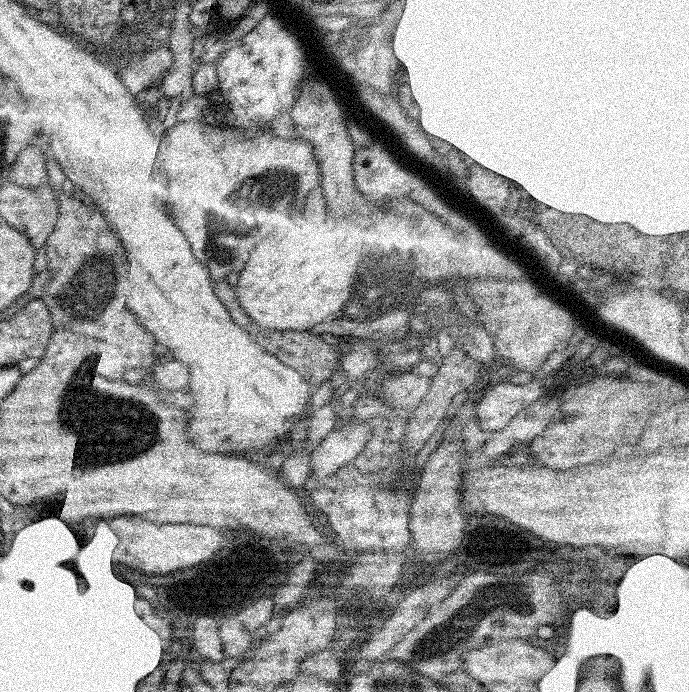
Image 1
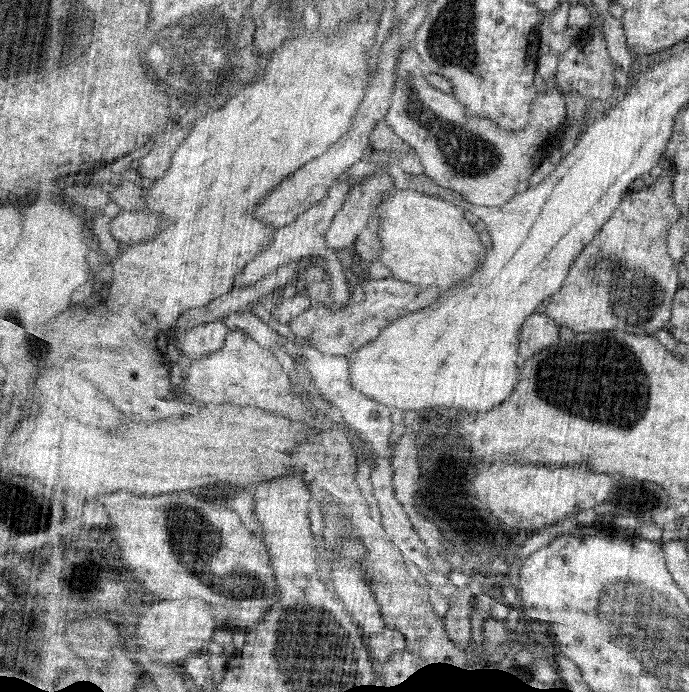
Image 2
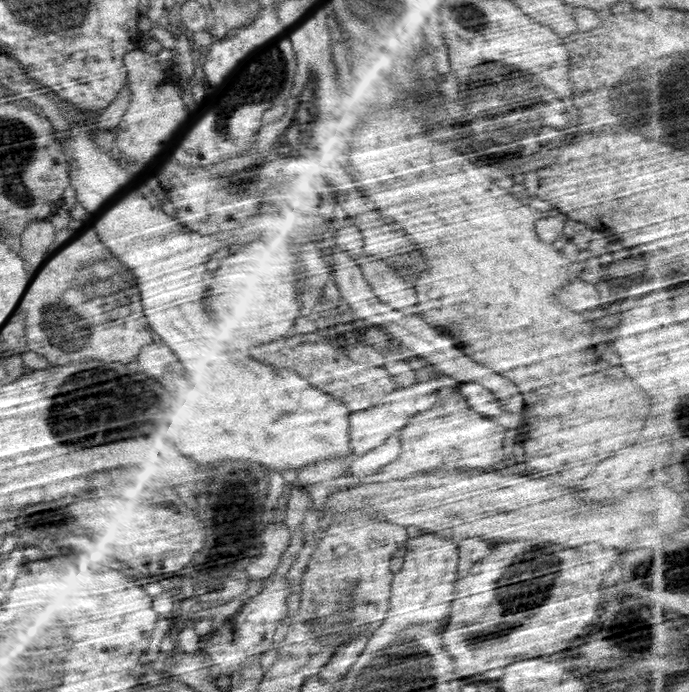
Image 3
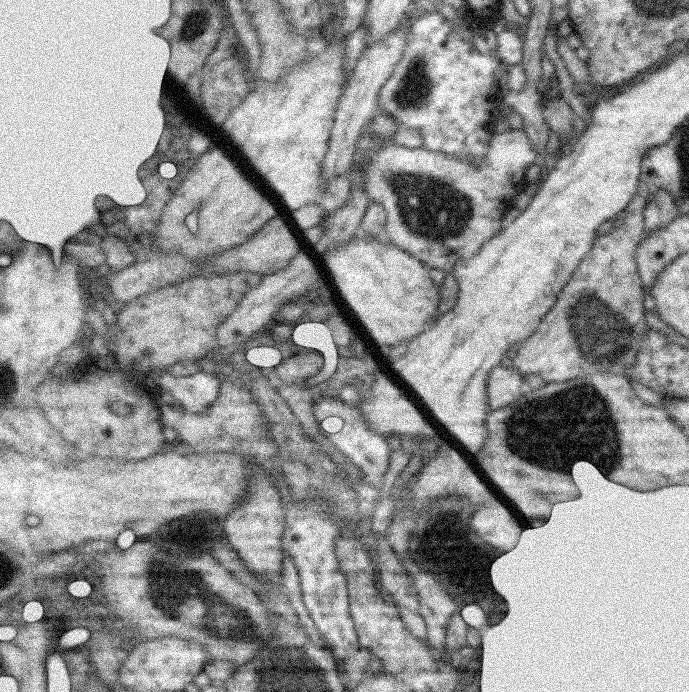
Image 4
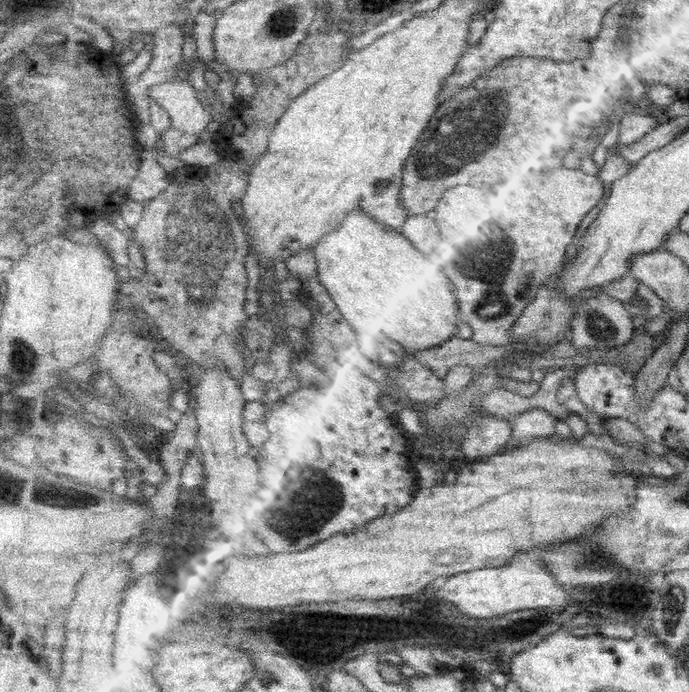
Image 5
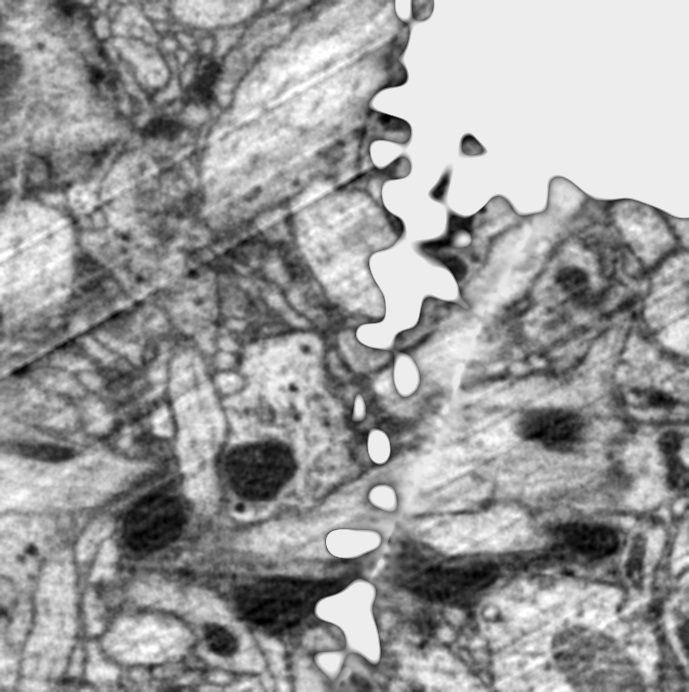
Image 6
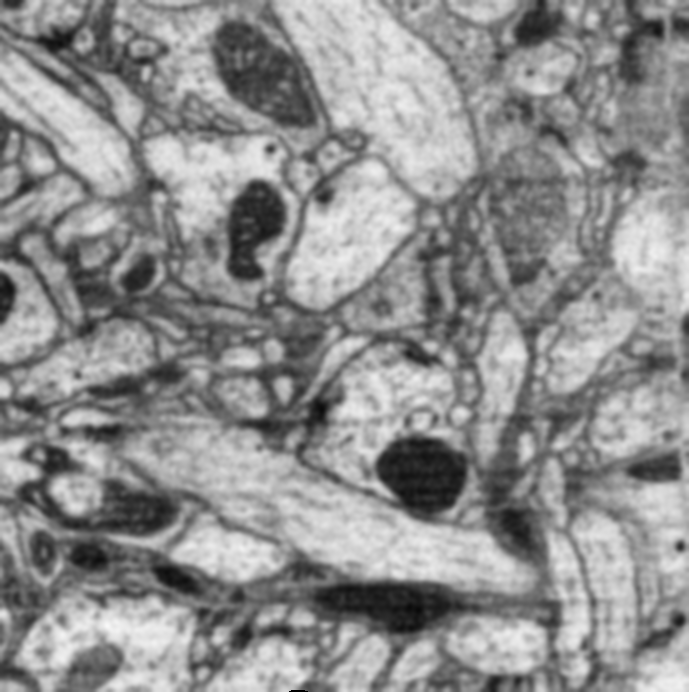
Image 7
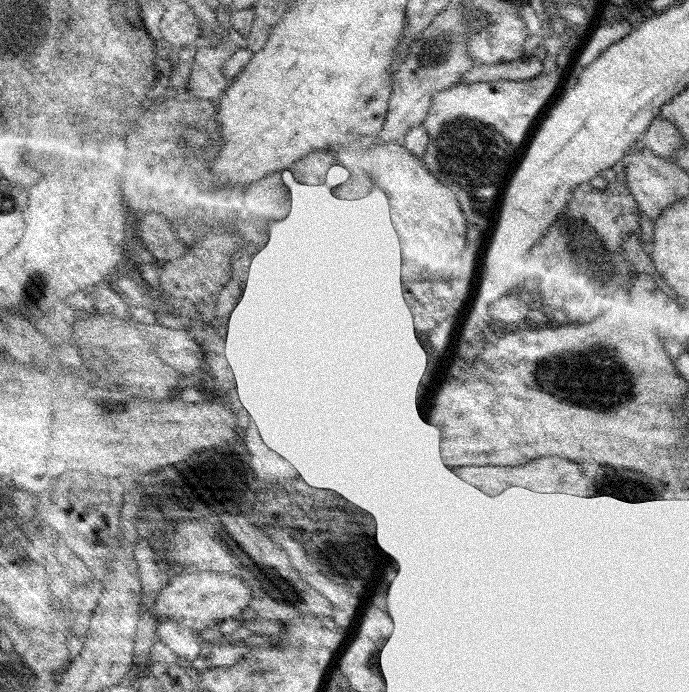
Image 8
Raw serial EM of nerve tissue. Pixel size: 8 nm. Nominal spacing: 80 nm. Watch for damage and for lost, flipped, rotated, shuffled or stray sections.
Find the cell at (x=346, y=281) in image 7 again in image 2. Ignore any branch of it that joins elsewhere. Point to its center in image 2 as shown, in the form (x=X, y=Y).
(x=426, y=241)

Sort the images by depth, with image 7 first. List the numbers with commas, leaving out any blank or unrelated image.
7, 5, 6, 8, 1, 4, 2, 3

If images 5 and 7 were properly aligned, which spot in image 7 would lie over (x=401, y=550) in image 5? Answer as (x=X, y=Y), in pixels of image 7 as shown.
(x=319, y=517)

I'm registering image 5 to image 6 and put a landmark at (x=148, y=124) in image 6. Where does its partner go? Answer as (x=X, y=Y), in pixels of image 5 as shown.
(x=183, y=172)

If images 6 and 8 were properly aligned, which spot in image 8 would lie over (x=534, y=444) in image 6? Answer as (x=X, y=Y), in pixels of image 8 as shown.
(x=563, y=399)

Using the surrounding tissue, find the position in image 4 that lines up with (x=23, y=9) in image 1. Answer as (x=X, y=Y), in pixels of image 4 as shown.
(x=687, y=40)

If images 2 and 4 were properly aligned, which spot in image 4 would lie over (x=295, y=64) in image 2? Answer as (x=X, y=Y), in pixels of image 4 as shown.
(x=246, y=137)

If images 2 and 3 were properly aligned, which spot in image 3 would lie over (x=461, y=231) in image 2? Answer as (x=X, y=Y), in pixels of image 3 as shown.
(x=243, y=262)

